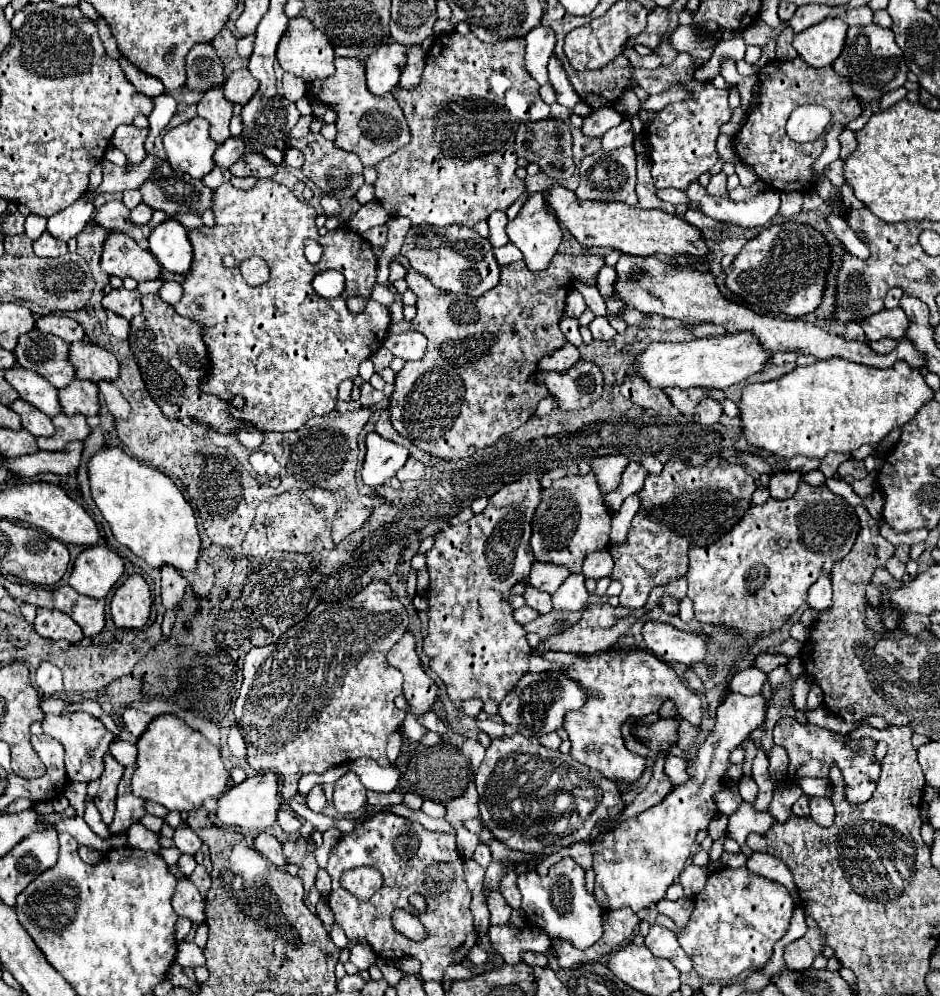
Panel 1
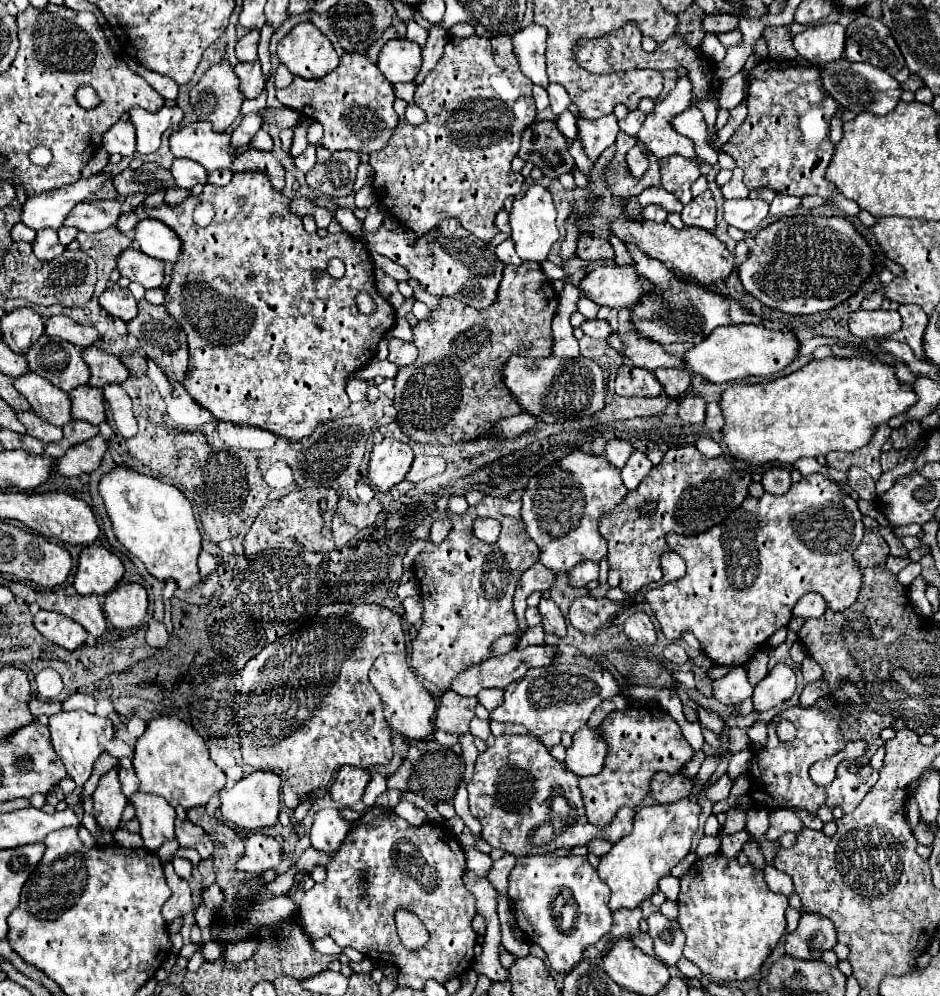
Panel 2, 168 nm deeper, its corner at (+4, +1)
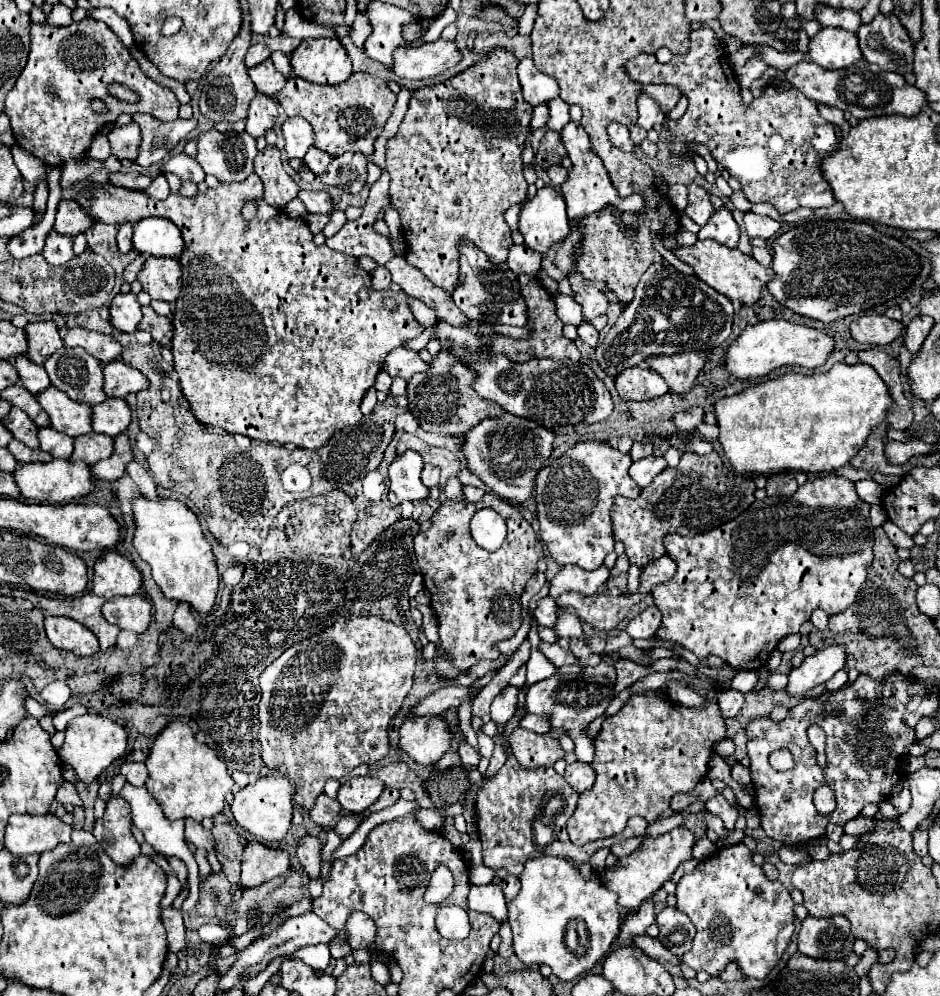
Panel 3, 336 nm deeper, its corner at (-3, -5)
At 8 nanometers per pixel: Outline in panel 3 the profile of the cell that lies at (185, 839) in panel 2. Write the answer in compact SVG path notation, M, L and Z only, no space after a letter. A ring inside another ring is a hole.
M186 820L186 840L192 842L194 846L202 846L206 850L212 850L214 848L214 838L212 838L212 832L206 830L200 822L196 820Z

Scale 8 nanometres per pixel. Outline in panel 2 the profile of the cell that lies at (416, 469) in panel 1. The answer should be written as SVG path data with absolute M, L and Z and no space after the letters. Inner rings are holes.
M415 456L405 480L409 482L421 482L429 476L435 476L435 474L441 474L445 470L445 460L441 456Z

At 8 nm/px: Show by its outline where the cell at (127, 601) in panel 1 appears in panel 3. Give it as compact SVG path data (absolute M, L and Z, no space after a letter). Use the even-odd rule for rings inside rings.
M118 596L112 600L106 600L102 606L102 616L120 626L122 630L132 630L136 634L142 634L148 630L152 620L152 604L142 596Z

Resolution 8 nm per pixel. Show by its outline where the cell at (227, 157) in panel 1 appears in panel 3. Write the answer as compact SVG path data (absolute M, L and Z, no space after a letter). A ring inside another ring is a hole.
M258 94L248 108L246 132L250 132L254 138L264 136L264 132L274 126L276 116L278 116L278 102L266 94Z

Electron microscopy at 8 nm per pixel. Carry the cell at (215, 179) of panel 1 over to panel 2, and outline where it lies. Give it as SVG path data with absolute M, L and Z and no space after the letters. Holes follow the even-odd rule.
M185 158L173 160L171 174L173 174L177 186L185 188L185 190L191 190L195 184L207 184L207 170L201 164L189 162Z

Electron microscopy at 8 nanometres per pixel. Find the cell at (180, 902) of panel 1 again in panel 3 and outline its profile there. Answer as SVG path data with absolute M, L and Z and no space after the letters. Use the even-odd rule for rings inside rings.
M168 906L162 912L162 924L166 926L166 934L168 934L168 948L170 952L180 952L186 944L186 928L184 928L184 920L182 920L182 912Z

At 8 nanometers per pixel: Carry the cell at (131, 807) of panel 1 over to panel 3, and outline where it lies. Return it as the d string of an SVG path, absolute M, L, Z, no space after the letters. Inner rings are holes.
M124 762L120 772L124 774L124 778L126 778L132 786L144 786L144 782L146 782L146 778L148 778L146 764L142 764L142 762Z

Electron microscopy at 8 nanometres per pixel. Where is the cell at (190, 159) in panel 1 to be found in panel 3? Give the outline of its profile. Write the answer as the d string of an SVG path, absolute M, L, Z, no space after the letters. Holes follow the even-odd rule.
M212 128L212 130L188 140L188 144L184 146L184 152L188 156L196 158L200 162L200 166L204 168L204 172L216 176L220 182L242 182L254 172L252 160L258 150L256 150L256 140L252 140L252 136L246 130L220 134L218 130Z

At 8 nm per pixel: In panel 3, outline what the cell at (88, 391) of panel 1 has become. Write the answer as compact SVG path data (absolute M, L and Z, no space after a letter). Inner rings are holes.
M106 398L106 402L96 404L92 410L94 410L92 416L94 432L108 434L112 438L122 434L132 420L132 410L122 398Z

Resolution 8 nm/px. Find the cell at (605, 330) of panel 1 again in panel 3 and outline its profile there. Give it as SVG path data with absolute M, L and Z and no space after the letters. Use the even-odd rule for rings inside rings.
M584 322L584 324L578 326L578 336L580 336L586 344L590 344L590 346L596 346L596 344L598 344L598 330L596 330L590 322Z

